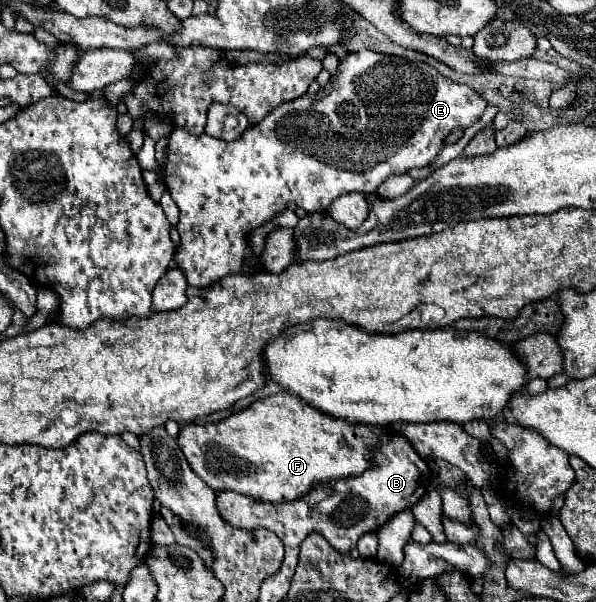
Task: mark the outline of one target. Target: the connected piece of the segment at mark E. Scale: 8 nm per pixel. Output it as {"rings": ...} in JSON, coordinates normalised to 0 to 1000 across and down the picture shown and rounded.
{"rings":[[[602,83],[602,86],[586,86],[569,100],[569,113],[562,120],[562,126],[555,126],[555,133],[549,136],[549,143],[535,146],[532,156],[508,156],[482,173],[471,173],[468,179],[458,179],[438,203],[421,206],[414,213],[414,219],[408,219],[408,226],[401,226],[391,236],[378,236],[378,233],[361,233],[357,226],[337,223],[327,226],[307,213],[290,213],[287,219],[287,239],[284,239],[284,252],[280,252],[280,279],[273,282],[273,302],[280,306],[280,316],[287,319],[287,329],[294,332],[294,339],[300,342],[300,392],[304,392],[304,409],[297,415],[297,439],[300,445],[310,452],[317,475],[331,475],[341,478],[347,472],[357,472],[361,465],[384,458],[384,455],[424,455],[431,452],[435,442],[435,429],[424,425],[424,419],[414,409],[414,389],[445,372],[451,362],[458,362],[465,352],[471,352],[485,336],[495,336],[502,346],[508,346],[515,355],[529,355],[529,352],[545,352],[555,339],[555,332],[562,332],[572,322],[582,319],[616,319],[626,322],[629,312],[653,292],[659,289],[676,289],[686,279],[713,279],[720,276],[740,252],[740,246],[747,243],[747,229],[760,213],[787,213],[790,206],[797,206],[807,189],[817,179],[817,166],[810,166],[810,159],[804,159],[804,153],[797,153],[790,143],[784,140],[770,140],[760,136],[757,130],[740,126],[727,110],[720,106],[706,106],[700,110],[700,116],[686,113],[683,123],[659,110],[659,106],[646,106],[646,90],[626,86],[626,83]]]}

